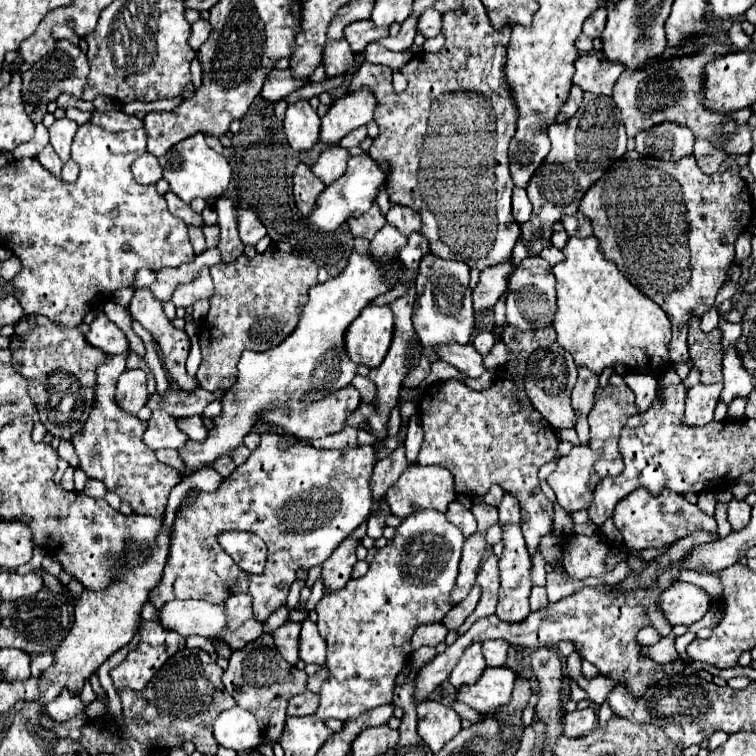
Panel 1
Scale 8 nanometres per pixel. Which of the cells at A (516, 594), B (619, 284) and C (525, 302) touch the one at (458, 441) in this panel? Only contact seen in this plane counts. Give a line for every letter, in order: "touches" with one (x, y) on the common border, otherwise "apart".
A: touches (524, 540)
B: touches (555, 332)
C: touches (527, 330)

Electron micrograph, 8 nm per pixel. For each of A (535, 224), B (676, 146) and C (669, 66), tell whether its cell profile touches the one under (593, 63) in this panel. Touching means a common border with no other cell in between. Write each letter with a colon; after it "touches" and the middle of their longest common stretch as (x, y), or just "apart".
A: touches (597, 94)
B: apart
C: touches (616, 81)

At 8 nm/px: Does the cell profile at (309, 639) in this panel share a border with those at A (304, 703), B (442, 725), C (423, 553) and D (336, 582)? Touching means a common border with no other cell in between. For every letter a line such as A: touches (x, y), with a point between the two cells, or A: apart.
A: apart
B: apart
C: touches (323, 639)
D: apart

